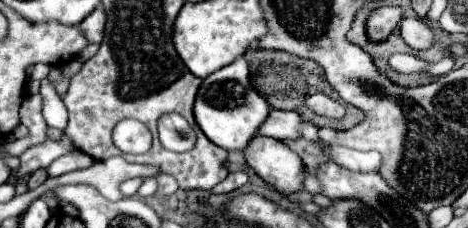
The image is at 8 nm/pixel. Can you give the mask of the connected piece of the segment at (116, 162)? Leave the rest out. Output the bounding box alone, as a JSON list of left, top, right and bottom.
[41,157,159,201]

